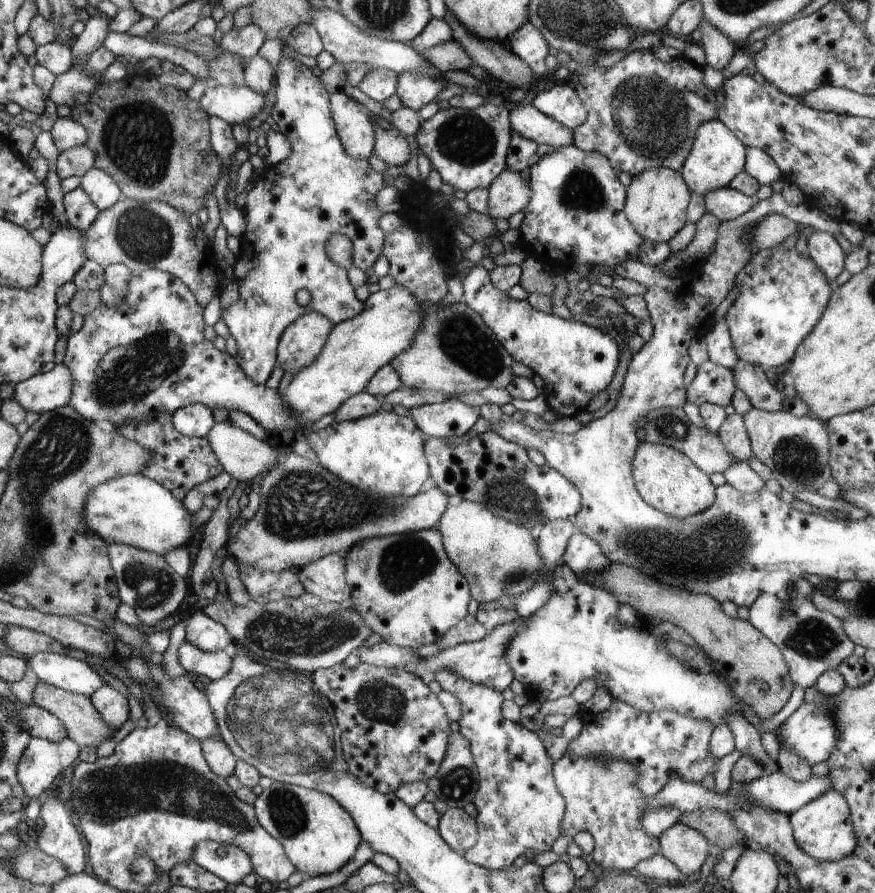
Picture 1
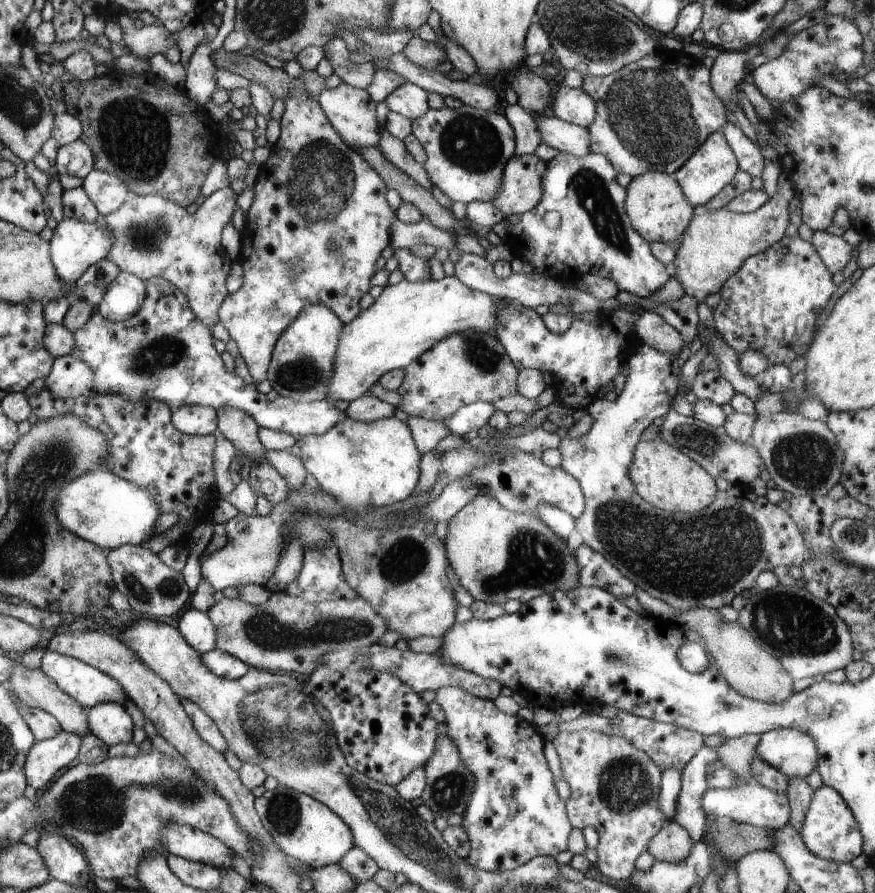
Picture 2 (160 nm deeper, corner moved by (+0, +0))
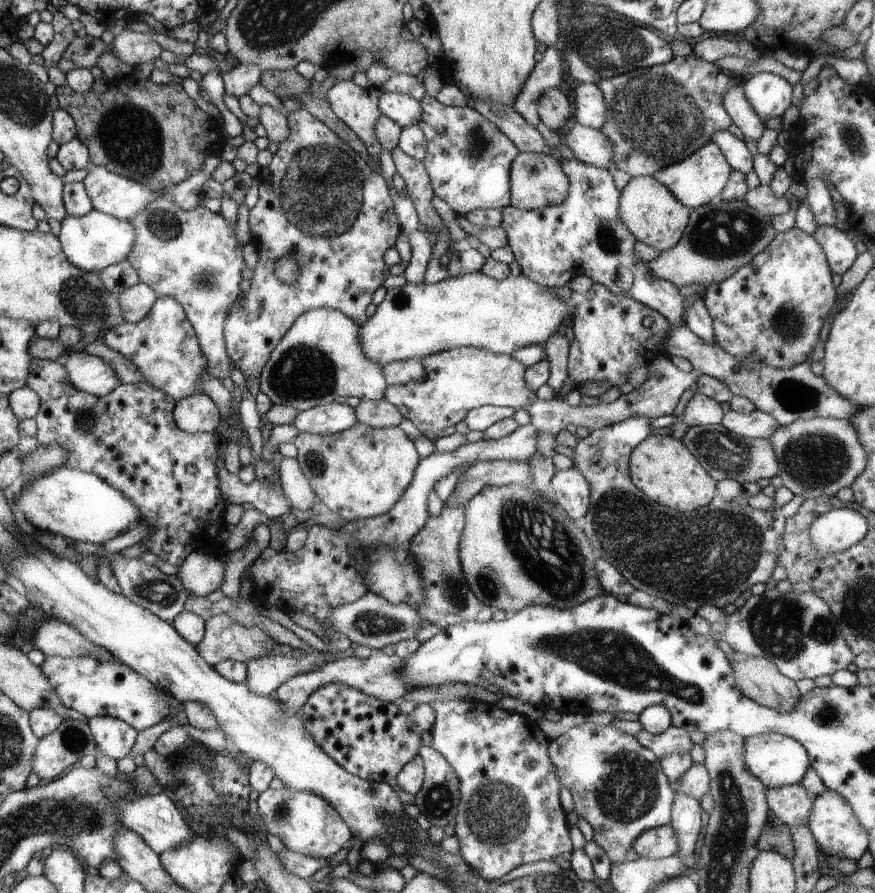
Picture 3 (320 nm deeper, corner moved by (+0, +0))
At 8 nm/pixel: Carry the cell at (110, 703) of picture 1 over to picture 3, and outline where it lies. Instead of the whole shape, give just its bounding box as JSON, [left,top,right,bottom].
[89,717,136,761]

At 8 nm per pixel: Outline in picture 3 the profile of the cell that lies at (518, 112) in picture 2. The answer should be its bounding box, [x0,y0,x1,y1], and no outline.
[513,45,567,127]

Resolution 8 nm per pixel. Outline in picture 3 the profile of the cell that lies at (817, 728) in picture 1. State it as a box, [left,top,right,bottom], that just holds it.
[743,732,811,790]

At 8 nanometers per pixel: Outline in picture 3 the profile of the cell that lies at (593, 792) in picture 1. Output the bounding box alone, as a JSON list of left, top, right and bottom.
[547,722,674,866]

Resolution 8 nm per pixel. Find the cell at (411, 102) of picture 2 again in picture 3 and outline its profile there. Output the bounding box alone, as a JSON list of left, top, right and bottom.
[379,93,423,128]

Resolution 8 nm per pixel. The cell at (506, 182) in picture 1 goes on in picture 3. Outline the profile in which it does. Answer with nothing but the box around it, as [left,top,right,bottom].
[510,153,569,209]

